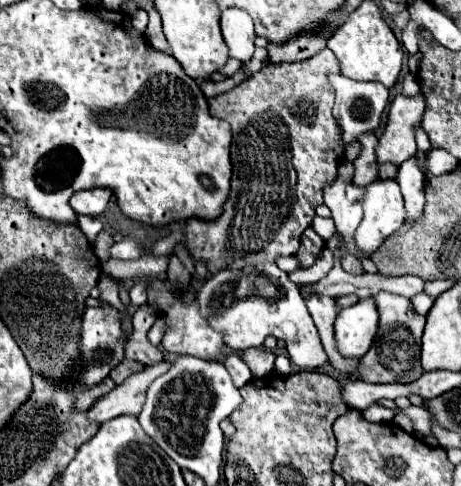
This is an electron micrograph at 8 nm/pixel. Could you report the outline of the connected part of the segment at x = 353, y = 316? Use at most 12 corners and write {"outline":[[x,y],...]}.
{"outline":[[373,299],[341,309],[335,339],[341,355],[363,357],[377,333]]}

